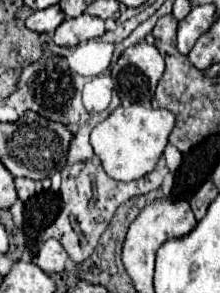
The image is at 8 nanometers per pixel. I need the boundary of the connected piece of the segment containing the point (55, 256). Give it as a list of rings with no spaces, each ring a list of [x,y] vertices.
[[[51,238],[41,246],[41,250],[35,258],[35,264],[41,266],[41,270],[45,270],[47,274],[53,274],[53,272],[63,272],[65,270],[67,258],[69,258],[69,254],[61,246],[61,242]]]

